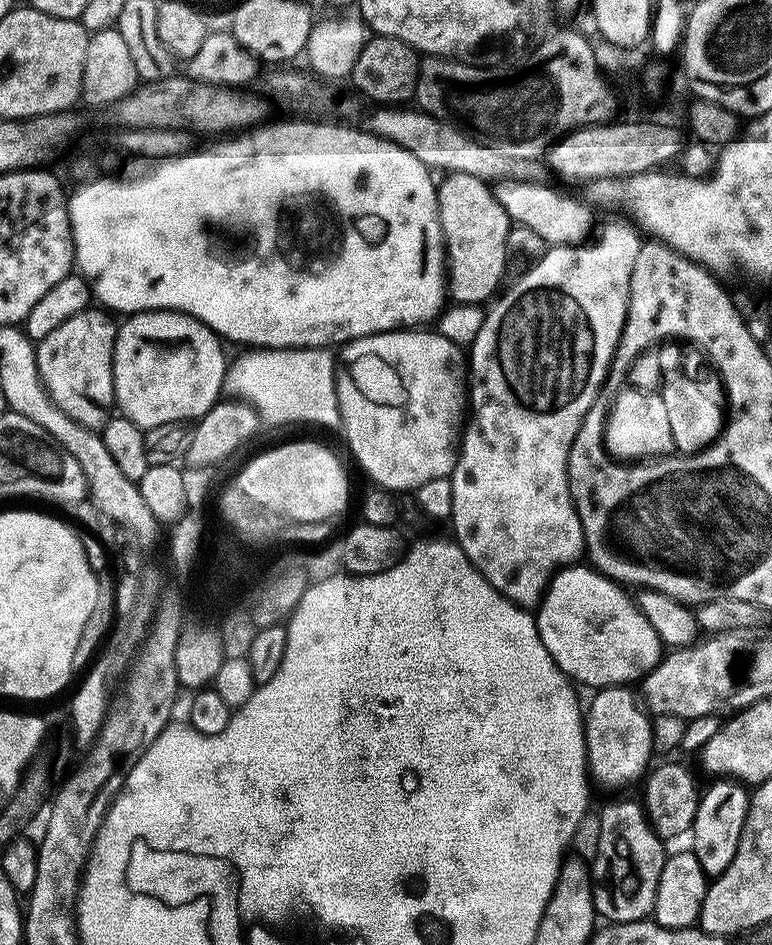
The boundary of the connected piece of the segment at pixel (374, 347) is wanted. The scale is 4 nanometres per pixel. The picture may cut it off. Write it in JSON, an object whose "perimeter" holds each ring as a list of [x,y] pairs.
{"perimeter":[[[393,330],[379,332],[376,336],[363,336],[357,340],[349,340],[338,352],[339,368],[336,373],[336,390],[339,400],[340,423],[344,436],[348,439],[348,448],[352,456],[364,467],[364,472],[379,487],[385,490],[409,488],[415,490],[420,485],[430,482],[434,478],[451,477],[456,457],[462,448],[462,433],[466,427],[466,413],[470,408],[470,364],[462,353],[461,345],[456,344],[439,331],[420,332],[424,330]]]}

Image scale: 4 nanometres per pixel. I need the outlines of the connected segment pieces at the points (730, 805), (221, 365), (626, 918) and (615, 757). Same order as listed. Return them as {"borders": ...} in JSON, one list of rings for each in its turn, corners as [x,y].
{"borders":[[[[720,778],[712,783],[716,784],[710,785],[706,790],[704,788],[699,797],[696,816],[693,818],[690,831],[692,838],[690,851],[698,858],[704,875],[709,878],[721,876],[726,866],[734,862],[734,854],[738,850],[750,799],[749,789],[735,779]]],[[[133,312],[127,317],[128,320],[116,329],[116,341],[114,342],[114,354],[112,355],[112,381],[116,398],[115,407],[119,415],[124,416],[130,422],[134,422],[142,429],[150,429],[154,426],[166,426],[167,424],[179,424],[181,422],[195,422],[201,416],[205,416],[216,403],[221,399],[224,386],[224,376],[226,371],[226,361],[224,362],[224,348],[219,336],[211,332],[201,320],[195,320],[193,316],[187,316],[184,312]]],[[[639,799],[612,800],[600,812],[600,838],[612,842],[603,858],[590,862],[592,873],[592,901],[596,907],[597,917],[608,919],[612,924],[629,924],[647,920],[652,916],[658,894],[658,882],[662,878],[662,866],[666,859],[665,841],[660,838],[652,826],[645,806]]],[[[616,684],[613,688],[599,689],[589,704],[587,701],[584,747],[588,750],[588,771],[595,779],[597,776],[600,780],[634,780],[649,771],[648,759],[654,756],[653,717],[632,690],[623,684]]]]}

